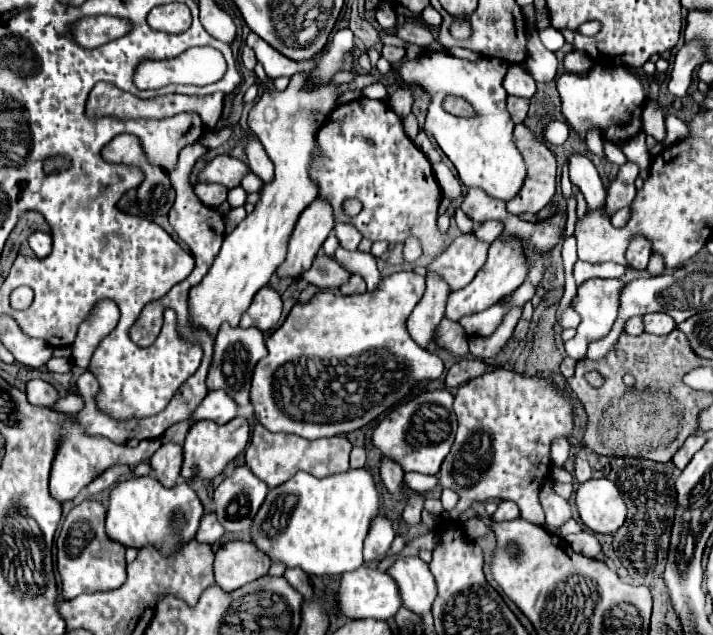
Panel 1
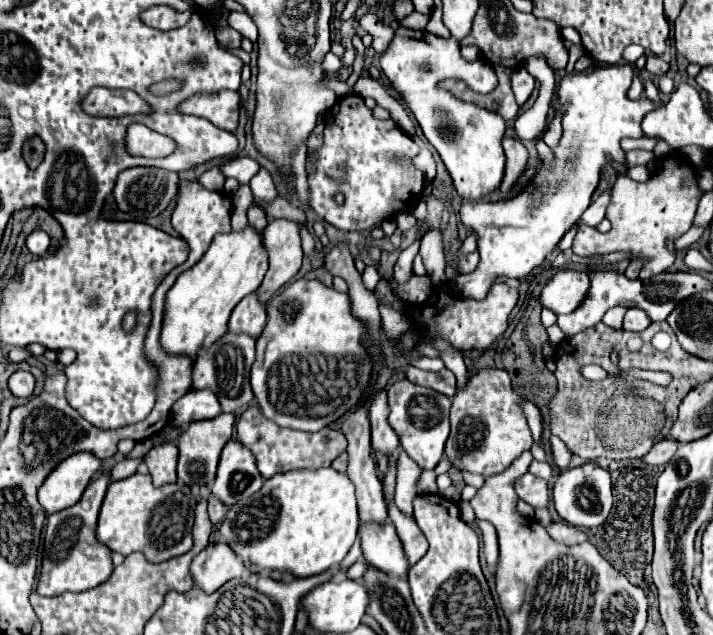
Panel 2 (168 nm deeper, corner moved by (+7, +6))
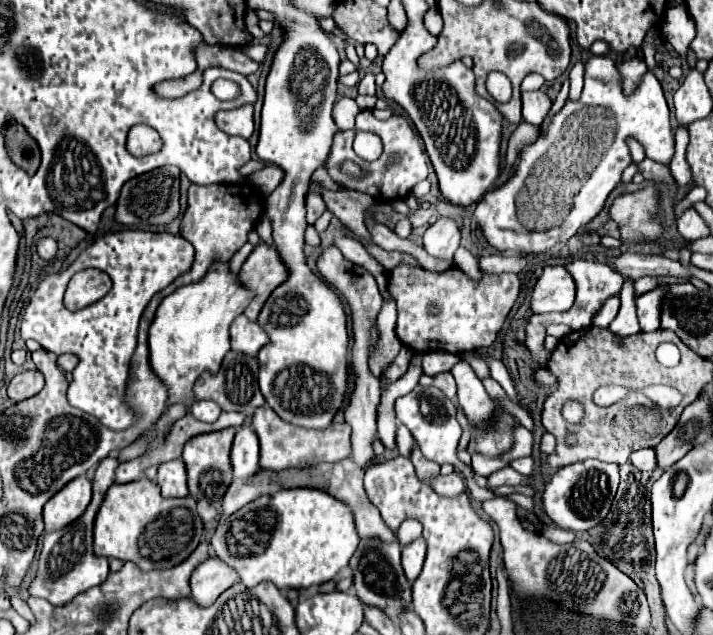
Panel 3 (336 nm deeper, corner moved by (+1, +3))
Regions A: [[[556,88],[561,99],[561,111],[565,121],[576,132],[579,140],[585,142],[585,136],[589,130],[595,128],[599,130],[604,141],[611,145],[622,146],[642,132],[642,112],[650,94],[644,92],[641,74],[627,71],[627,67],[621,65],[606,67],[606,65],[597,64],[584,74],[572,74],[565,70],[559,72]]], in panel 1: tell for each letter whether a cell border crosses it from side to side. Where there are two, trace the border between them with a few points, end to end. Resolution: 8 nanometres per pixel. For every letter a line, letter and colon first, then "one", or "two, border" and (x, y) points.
A: one

